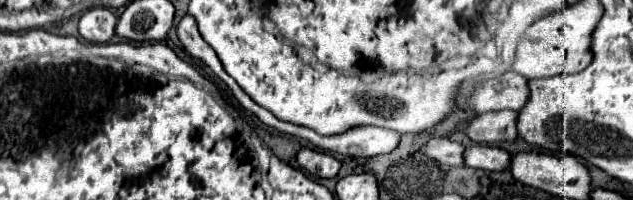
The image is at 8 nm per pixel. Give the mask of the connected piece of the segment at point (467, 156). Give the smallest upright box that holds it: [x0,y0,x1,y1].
[463,145,509,171]

